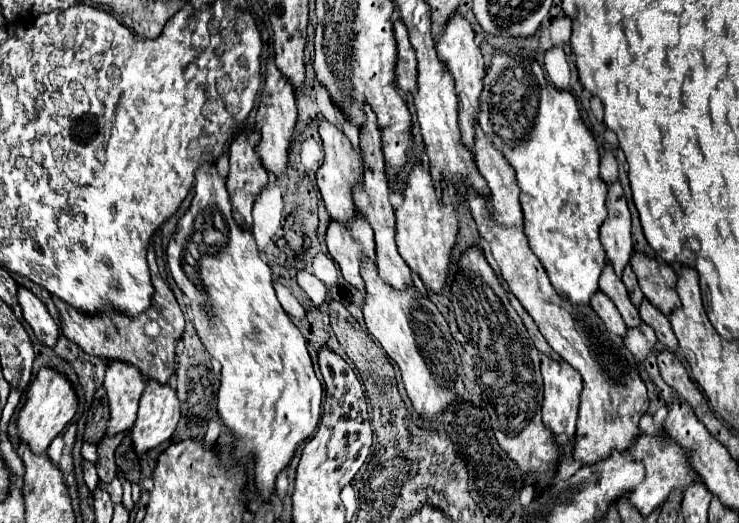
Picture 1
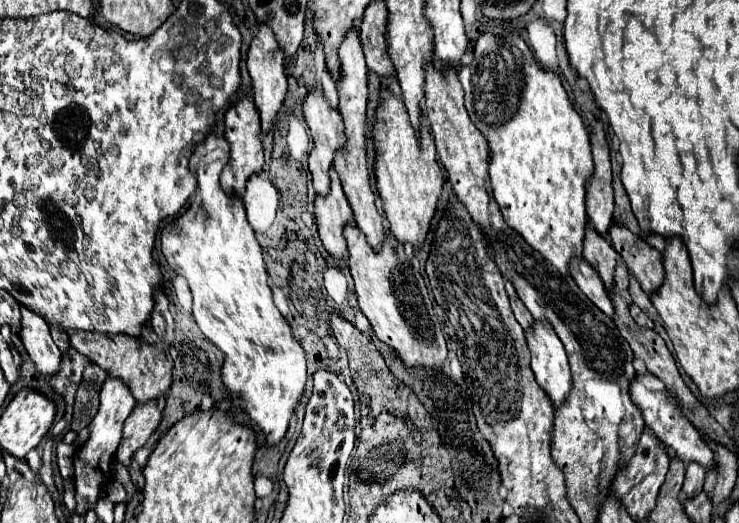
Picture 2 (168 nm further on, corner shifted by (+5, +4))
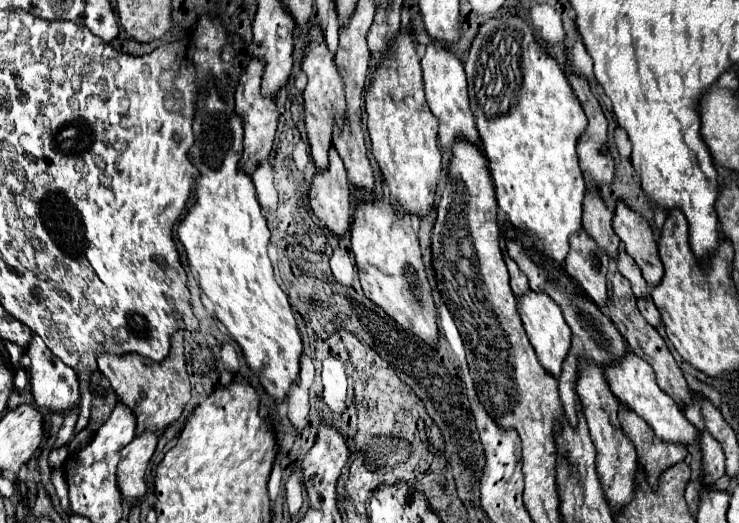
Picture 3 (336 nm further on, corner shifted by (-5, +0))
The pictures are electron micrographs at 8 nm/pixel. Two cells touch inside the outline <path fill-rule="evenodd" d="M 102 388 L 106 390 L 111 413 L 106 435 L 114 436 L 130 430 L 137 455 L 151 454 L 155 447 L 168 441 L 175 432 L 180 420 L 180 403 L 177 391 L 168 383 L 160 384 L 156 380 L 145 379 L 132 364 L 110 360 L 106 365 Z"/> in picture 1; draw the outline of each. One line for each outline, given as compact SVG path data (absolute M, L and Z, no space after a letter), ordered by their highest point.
M121 360L108 361L102 388L106 390L110 420L107 423L108 436L132 429L146 379L132 364Z
M146 379L138 405L137 419L130 429L137 455L151 454L155 447L168 441L180 420L177 391L156 380Z

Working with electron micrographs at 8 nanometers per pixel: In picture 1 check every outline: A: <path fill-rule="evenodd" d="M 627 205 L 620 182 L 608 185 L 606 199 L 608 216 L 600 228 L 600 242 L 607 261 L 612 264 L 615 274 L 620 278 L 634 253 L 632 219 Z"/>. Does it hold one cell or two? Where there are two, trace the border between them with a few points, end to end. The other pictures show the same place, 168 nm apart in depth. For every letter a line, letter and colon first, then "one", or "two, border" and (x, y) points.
A: one

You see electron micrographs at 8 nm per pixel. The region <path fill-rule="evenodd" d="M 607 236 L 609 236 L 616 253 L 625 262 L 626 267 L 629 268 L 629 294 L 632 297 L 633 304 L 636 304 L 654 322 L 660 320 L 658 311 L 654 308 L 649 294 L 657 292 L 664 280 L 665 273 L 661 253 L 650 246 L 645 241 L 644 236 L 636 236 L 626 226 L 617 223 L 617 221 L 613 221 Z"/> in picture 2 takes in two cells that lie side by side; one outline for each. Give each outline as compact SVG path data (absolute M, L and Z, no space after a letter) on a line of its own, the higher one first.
M613 221L607 236L640 287L648 294L657 292L665 274L661 253L650 246L644 236L636 236L617 221Z
M629 273L629 294L632 297L633 304L636 304L644 314L649 316L654 322L660 320L658 311L654 308L649 294L640 287L640 283L637 282L636 278L634 278L634 275L631 273Z

